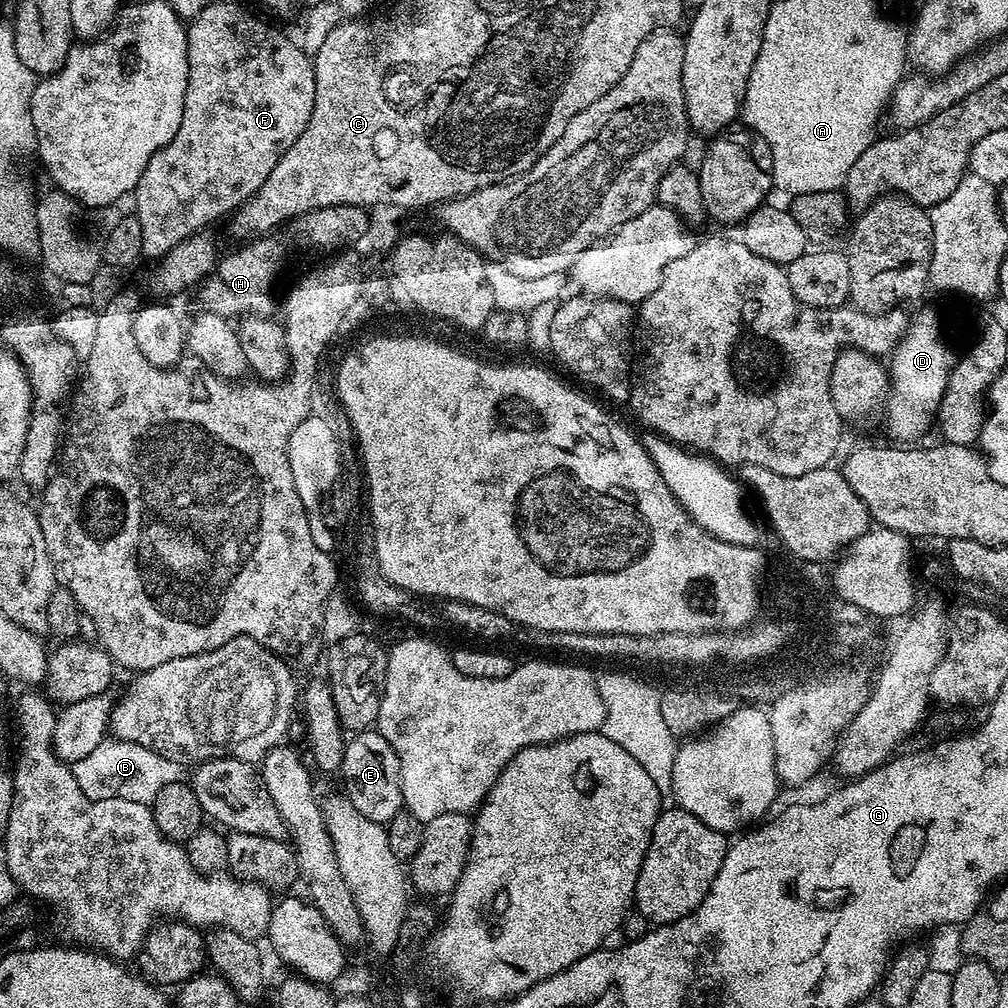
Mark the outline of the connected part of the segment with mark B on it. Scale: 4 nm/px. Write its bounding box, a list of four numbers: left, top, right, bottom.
[70,738,184,805]

